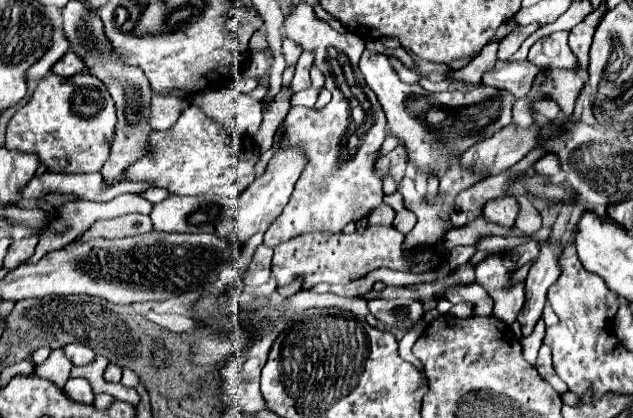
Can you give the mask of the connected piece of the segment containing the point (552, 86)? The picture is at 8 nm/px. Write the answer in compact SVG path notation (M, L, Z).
M552 68L550 78L542 86L542 94L550 100L556 100L564 112L564 116L572 114L574 100L584 86L582 74L574 70L564 70L564 68Z

